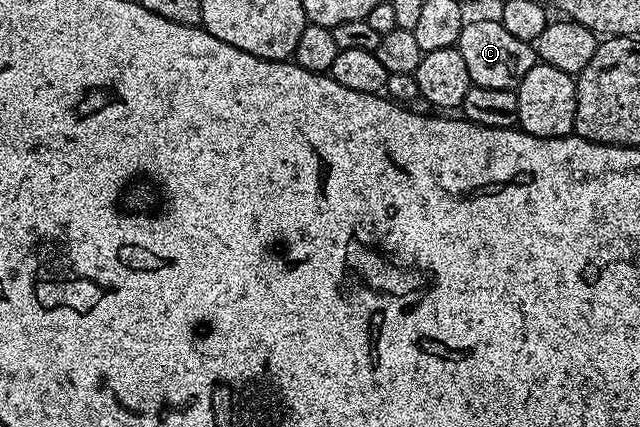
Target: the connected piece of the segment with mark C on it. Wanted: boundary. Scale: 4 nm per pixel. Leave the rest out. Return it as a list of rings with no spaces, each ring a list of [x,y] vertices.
[[[498,19],[468,20],[459,36],[457,48],[461,51],[461,59],[465,59],[471,84],[477,87],[518,90],[521,79],[525,79],[525,75],[529,75],[529,71],[537,63],[534,44],[516,39],[512,33],[505,31],[503,22]]]

